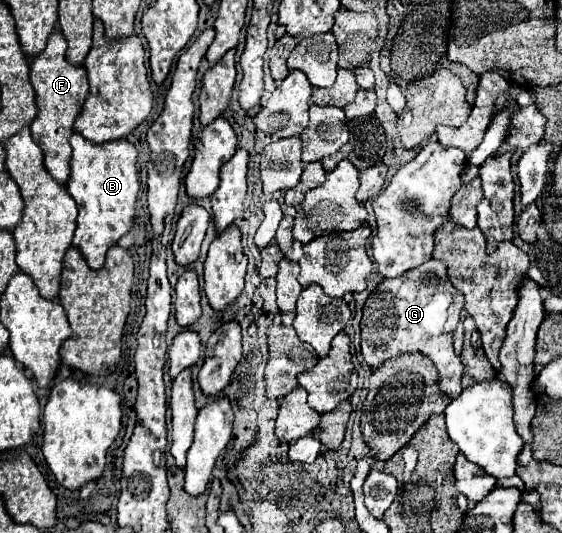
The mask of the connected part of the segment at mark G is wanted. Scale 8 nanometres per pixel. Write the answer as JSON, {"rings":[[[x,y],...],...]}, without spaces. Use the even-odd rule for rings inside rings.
{"rings":[[[429,260],[399,278],[385,278],[367,298],[361,318],[361,354],[371,368],[405,352],[423,352],[439,368],[439,386],[451,398],[461,394],[463,364],[453,352],[453,330],[463,310],[463,294],[449,282],[447,266]]]}

